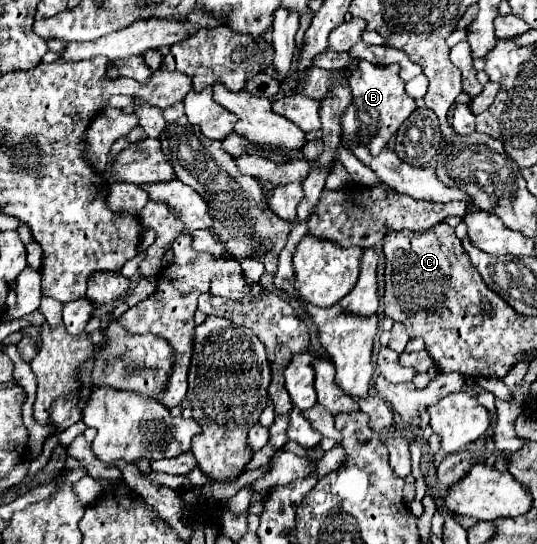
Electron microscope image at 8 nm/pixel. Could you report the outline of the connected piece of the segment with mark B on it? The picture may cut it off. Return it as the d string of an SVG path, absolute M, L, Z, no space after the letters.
M351 60L349 86L353 102L343 114L343 138L345 142L359 142L377 156L389 142L389 138L399 130L399 126L417 108L415 100L405 92L405 82L399 78L399 64L371 64L365 60Z

